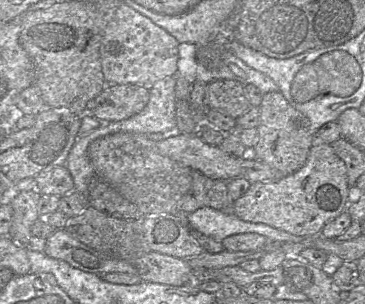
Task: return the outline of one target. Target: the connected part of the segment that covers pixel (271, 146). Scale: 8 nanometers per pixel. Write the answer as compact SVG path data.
M279 91L262 96L259 107L257 142L249 155L276 169L282 175L290 175L306 162L310 148L315 142L309 119L292 107Z

